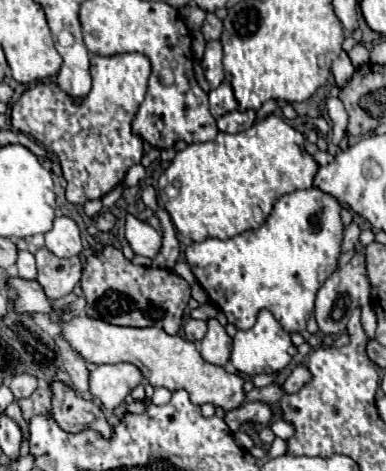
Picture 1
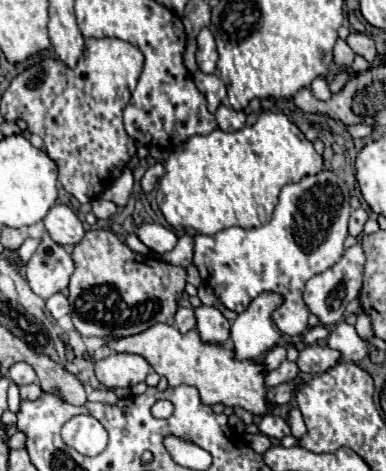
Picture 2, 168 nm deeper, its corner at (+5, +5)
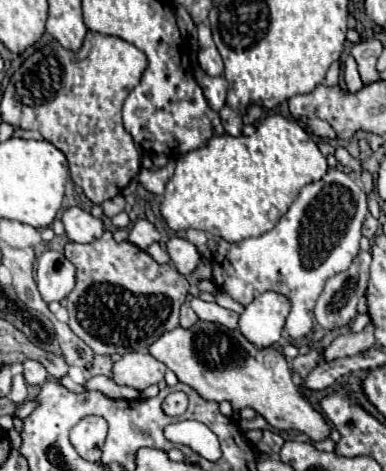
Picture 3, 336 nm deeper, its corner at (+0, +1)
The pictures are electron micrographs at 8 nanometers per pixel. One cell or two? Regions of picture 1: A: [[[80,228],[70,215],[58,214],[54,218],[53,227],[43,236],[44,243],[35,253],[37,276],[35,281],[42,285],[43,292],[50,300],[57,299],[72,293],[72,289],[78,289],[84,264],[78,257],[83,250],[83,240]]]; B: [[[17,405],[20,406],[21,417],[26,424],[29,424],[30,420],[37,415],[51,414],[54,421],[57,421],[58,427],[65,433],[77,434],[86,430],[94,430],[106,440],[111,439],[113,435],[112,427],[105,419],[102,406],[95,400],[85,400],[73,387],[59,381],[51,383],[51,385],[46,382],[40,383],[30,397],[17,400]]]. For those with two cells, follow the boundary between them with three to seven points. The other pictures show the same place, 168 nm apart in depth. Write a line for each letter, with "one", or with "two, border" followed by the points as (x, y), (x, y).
A: two, border (43, 247), (57, 256), (77, 256)
B: two, border (49, 385), (52, 393), (51, 413)

